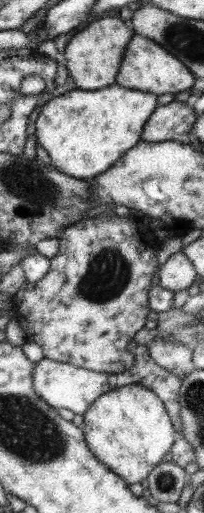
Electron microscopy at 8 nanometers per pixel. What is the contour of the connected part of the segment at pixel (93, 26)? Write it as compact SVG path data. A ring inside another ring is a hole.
M100 16L95 21L89 21L82 26L65 48L60 56L67 65L67 73L73 79L76 89L95 91L116 83L116 76L121 64L121 57L125 55L125 47L129 44L133 31L129 22L123 21L119 16Z

